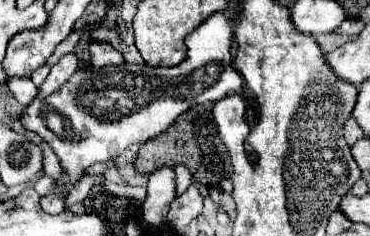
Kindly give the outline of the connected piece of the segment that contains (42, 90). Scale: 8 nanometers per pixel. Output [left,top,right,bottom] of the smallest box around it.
[39,54,79,98]

